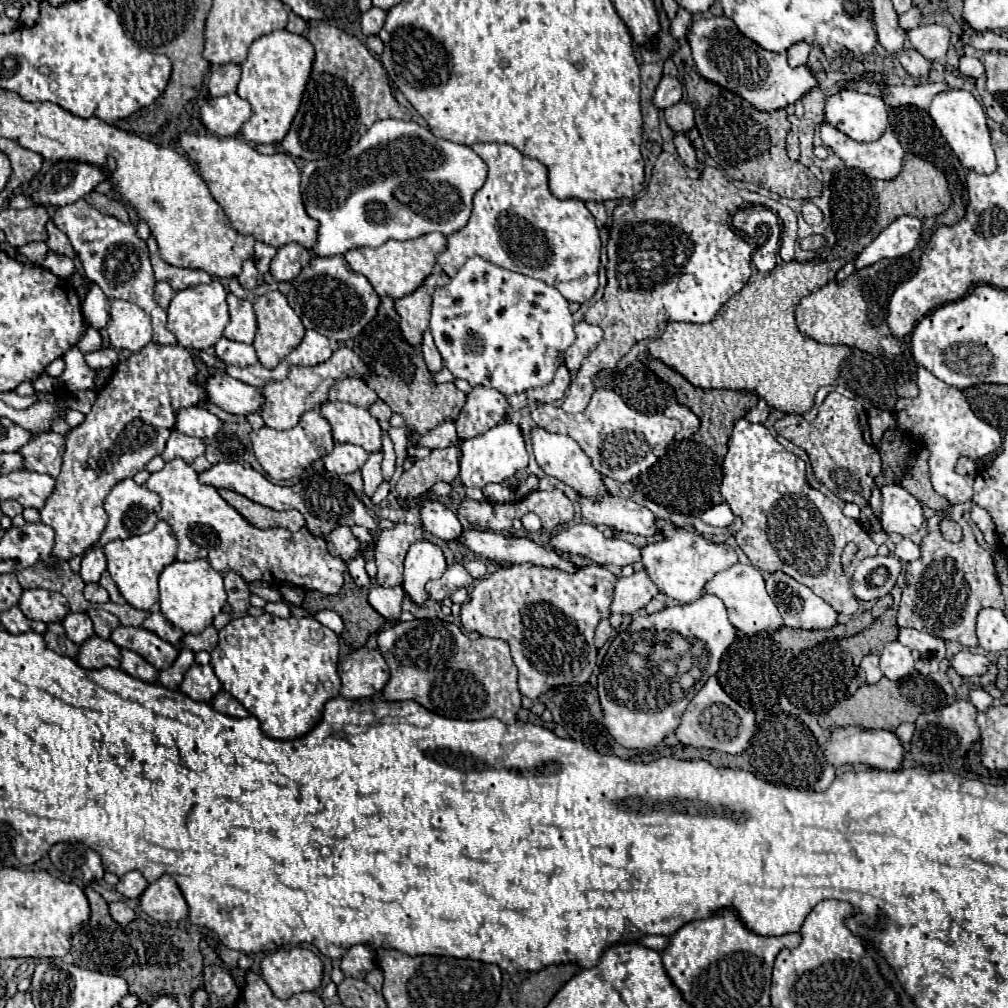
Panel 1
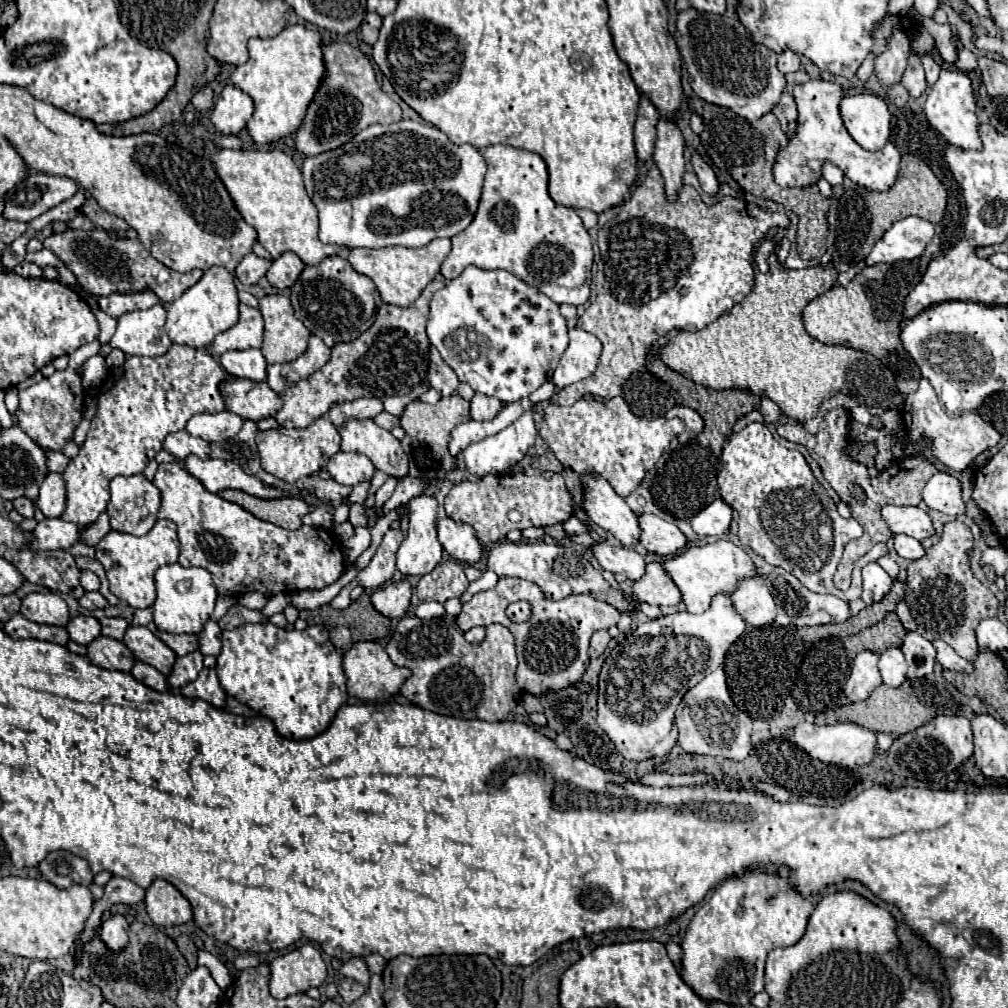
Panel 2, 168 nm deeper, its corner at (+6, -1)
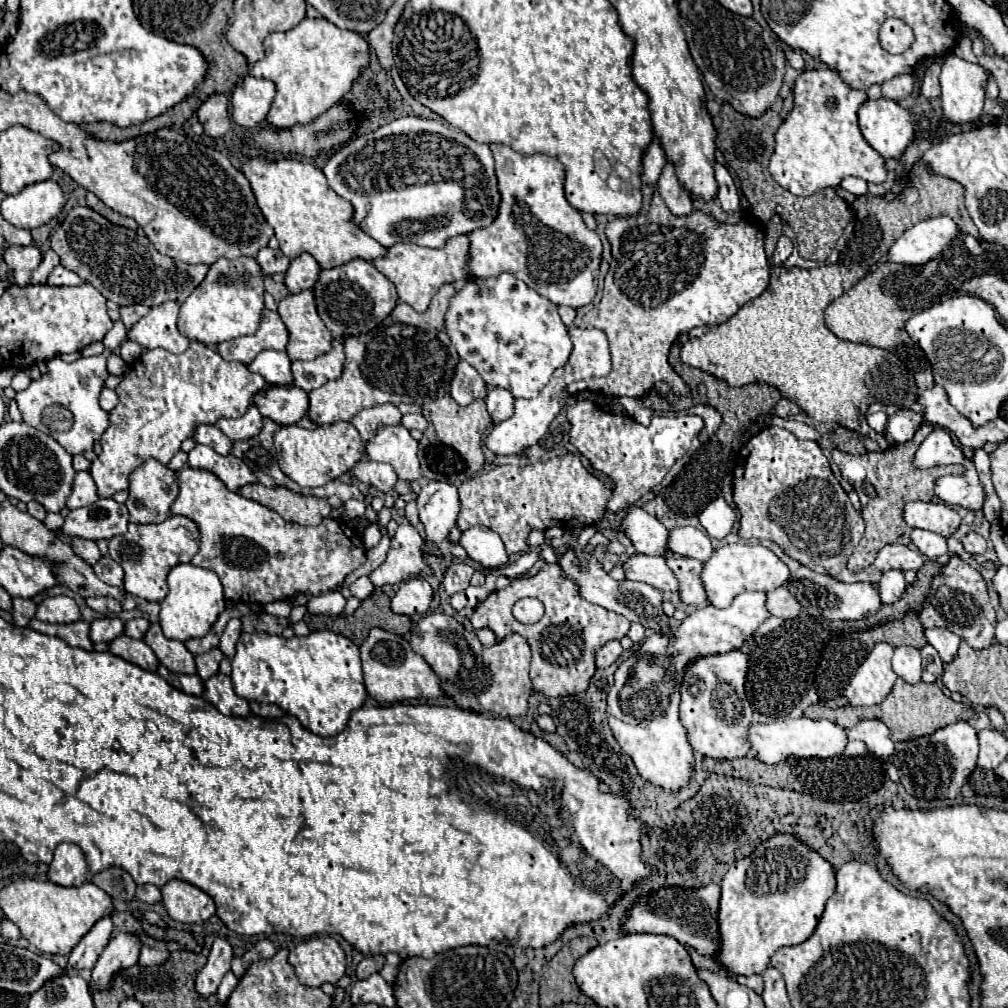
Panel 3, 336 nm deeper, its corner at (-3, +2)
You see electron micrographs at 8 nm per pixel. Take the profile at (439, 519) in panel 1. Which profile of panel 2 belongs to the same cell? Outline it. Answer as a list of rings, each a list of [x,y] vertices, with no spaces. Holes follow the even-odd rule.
[[[452,518],[438,520],[438,540],[444,550],[462,564],[476,564],[482,558],[482,544],[474,536],[474,528],[464,522],[454,522]]]

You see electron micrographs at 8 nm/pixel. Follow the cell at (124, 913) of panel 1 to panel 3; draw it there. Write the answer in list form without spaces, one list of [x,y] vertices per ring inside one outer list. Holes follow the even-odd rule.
[[[127,931],[117,933],[97,961],[91,985],[107,985],[107,981],[111,981],[111,973],[135,965],[139,961],[139,949],[141,949],[141,939],[137,935]]]

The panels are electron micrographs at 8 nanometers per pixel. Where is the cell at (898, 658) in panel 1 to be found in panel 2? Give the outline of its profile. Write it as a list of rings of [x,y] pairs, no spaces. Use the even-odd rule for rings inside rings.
[[[888,648],[882,652],[878,668],[884,684],[888,686],[900,686],[906,680],[906,660],[900,648]]]

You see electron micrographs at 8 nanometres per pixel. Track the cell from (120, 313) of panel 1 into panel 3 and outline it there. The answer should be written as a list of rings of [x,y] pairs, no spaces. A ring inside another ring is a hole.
[[[165,301],[141,317],[133,329],[127,331],[127,339],[145,349],[163,347],[169,353],[183,353],[189,347],[189,339],[177,331],[177,315],[179,305],[175,301]]]

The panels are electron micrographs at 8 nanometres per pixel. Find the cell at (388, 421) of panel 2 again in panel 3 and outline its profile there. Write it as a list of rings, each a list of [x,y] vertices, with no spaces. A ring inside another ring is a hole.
[[[409,413],[409,415],[403,415],[401,417],[401,425],[405,427],[405,429],[419,429],[419,431],[425,431],[427,429],[427,421],[425,421],[425,417],[421,415],[421,413]]]

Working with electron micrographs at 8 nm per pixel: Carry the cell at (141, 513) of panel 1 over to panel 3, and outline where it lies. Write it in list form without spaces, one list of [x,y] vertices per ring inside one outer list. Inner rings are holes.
[[[145,461],[129,475],[129,497],[125,501],[131,523],[163,523],[171,517],[171,503],[179,493],[175,471],[159,461]]]

